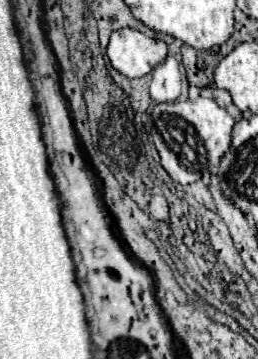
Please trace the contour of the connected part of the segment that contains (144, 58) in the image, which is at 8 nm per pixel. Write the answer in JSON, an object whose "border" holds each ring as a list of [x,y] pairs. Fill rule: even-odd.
{"border":[[[117,29],[111,35],[107,57],[125,77],[143,77],[167,57],[167,43],[147,37],[137,29]]]}

